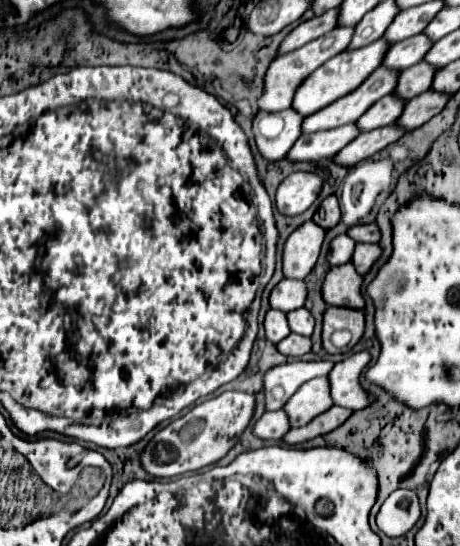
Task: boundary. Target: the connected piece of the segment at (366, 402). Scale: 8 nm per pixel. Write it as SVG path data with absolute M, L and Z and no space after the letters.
M365 350L365 352L351 354L349 358L335 364L333 372L329 374L329 382L331 382L331 396L337 406L343 406L349 410L363 410L375 402L375 398L369 396L369 392L363 390L359 382L369 360L371 360L371 354Z

